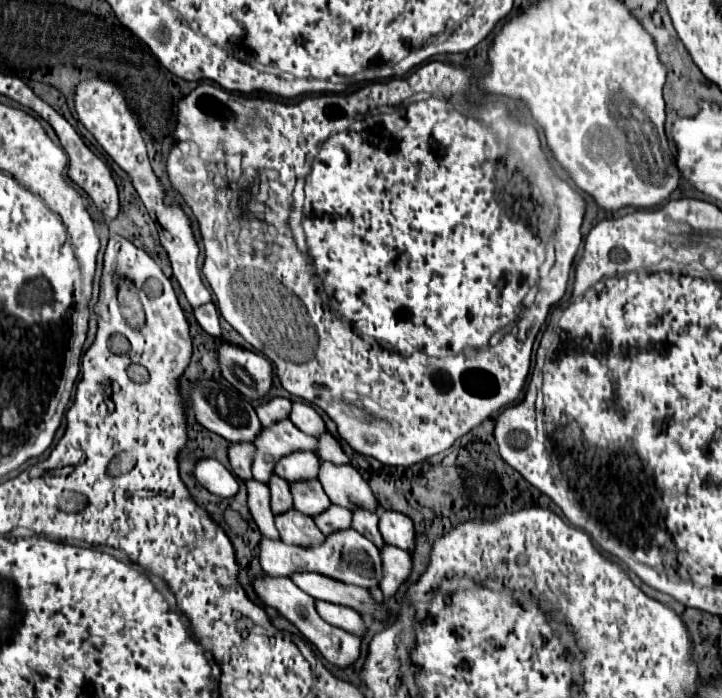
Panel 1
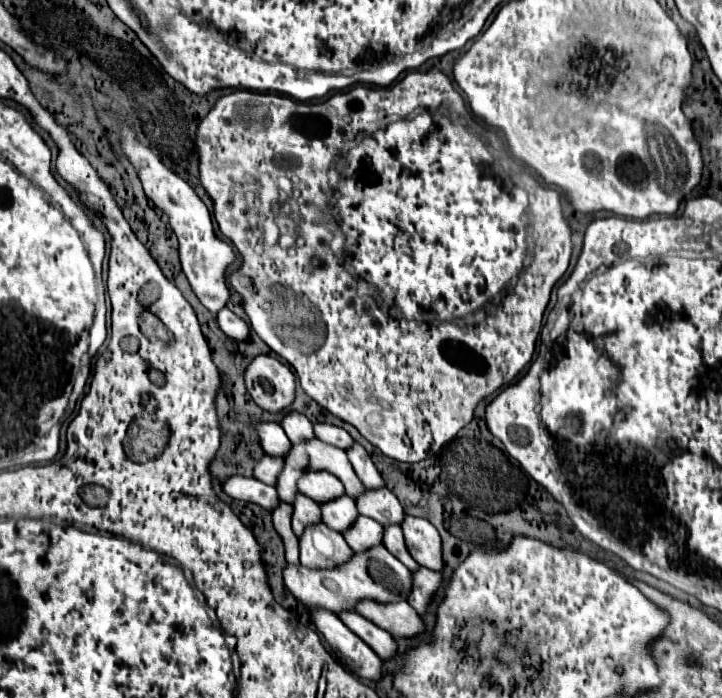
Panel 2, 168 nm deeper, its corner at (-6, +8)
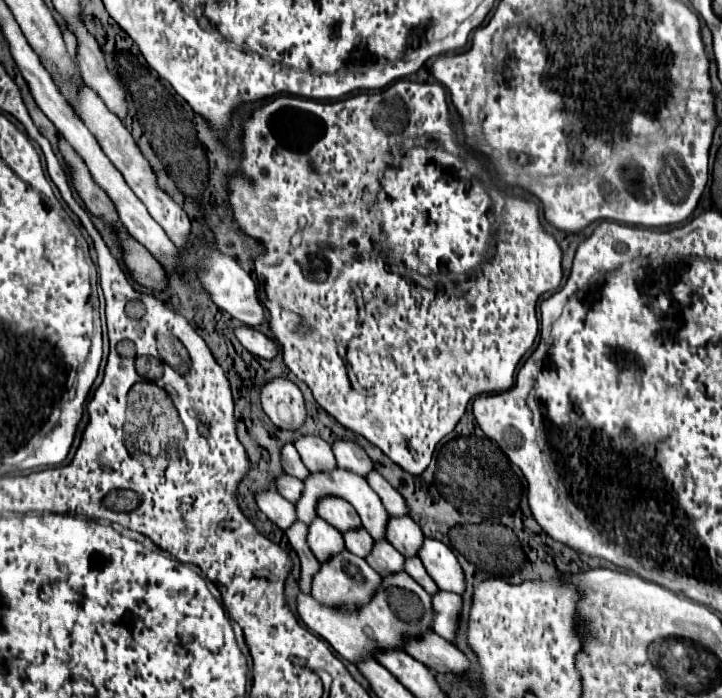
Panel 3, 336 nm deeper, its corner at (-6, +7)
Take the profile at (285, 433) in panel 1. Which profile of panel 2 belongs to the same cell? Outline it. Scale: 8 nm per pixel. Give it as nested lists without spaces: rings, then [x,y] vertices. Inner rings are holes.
[[[311,438],[311,440],[303,440],[301,444],[291,444],[289,452],[285,454],[285,462],[283,462],[283,472],[279,474],[277,478],[277,494],[281,500],[293,504],[293,498],[295,498],[295,492],[297,492],[297,480],[299,476],[305,472],[305,470],[329,470],[331,474],[335,474],[343,486],[345,486],[345,492],[353,498],[357,496],[357,492],[361,492],[361,482],[359,478],[355,476],[349,460],[347,460],[347,454],[341,450],[341,448],[333,448],[331,444],[325,444],[323,440],[317,440],[317,438]]]

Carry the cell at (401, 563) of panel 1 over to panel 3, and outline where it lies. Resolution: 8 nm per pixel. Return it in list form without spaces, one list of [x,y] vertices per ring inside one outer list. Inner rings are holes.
[[[439,591],[437,595],[433,595],[433,609],[435,609],[433,631],[437,635],[445,637],[447,641],[455,643],[457,623],[459,623],[461,611],[463,611],[463,599],[461,599],[461,595]]]

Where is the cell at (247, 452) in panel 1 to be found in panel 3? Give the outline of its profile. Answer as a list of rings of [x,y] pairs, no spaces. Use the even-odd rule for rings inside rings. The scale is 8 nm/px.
[[[283,475],[281,479],[277,479],[277,491],[291,503],[297,503],[297,497],[301,495],[301,481],[289,477],[289,475]]]

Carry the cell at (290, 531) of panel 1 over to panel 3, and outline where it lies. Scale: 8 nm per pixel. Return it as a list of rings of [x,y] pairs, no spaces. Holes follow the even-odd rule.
[[[345,551],[321,565],[313,579],[313,597],[325,605],[345,605],[345,609],[357,609],[357,605],[365,605],[365,601],[373,599],[373,589],[377,589],[377,585],[381,585],[381,575],[375,573],[365,559]]]

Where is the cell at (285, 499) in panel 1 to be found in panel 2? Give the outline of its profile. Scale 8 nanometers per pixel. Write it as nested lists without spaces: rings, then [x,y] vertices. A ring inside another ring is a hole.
[[[297,492],[295,502],[293,502],[293,516],[291,516],[293,532],[297,536],[301,536],[307,524],[313,524],[313,522],[319,522],[319,520],[321,520],[321,512],[319,512],[317,502],[313,502],[305,494]]]

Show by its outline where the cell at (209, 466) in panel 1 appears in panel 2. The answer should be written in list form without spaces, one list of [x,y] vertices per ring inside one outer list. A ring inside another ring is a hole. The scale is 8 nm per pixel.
[[[229,476],[223,482],[223,490],[225,494],[229,494],[235,500],[247,500],[247,502],[255,502],[267,510],[271,510],[279,496],[277,490],[273,486],[267,486],[255,478],[245,478],[245,476]]]

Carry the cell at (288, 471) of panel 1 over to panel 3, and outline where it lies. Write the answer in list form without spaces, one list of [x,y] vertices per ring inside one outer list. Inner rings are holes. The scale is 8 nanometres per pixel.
[[[323,497],[317,503],[317,513],[321,519],[329,521],[329,525],[339,529],[339,533],[345,533],[345,529],[357,529],[357,525],[361,525],[357,511],[339,497]]]

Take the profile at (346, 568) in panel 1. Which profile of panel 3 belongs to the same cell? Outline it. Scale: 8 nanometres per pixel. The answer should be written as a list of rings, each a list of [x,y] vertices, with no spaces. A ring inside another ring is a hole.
[[[395,573],[383,577],[381,587],[377,589],[371,603],[361,607],[357,613],[345,613],[343,609],[325,607],[315,601],[315,597],[299,593],[297,611],[303,623],[315,631],[315,635],[323,637],[341,657],[349,663],[359,665],[365,657],[375,657],[377,649],[405,649],[401,641],[405,637],[413,637],[413,633],[425,633],[429,629],[429,613],[433,613],[431,595],[407,573]]]

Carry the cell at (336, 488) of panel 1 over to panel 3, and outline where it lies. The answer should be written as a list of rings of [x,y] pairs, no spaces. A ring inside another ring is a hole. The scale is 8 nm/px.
[[[391,517],[387,525],[387,539],[403,557],[415,557],[425,537],[411,517]]]

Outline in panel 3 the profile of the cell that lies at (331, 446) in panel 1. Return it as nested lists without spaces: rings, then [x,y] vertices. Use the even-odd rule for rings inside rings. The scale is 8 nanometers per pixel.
[[[371,471],[367,475],[367,483],[373,487],[373,491],[381,497],[385,509],[389,511],[389,515],[395,515],[395,517],[405,517],[409,515],[409,507],[405,503],[405,499],[377,473],[377,471]]]

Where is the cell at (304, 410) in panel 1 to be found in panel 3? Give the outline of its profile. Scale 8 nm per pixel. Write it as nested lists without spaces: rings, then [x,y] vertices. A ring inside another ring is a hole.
[[[335,441],[333,443],[333,453],[335,453],[337,465],[341,469],[349,469],[351,473],[357,473],[361,477],[365,477],[365,473],[373,471],[373,461],[353,441]]]

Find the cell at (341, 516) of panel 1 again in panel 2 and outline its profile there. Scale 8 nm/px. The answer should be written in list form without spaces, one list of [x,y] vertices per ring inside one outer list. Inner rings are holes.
[[[357,516],[357,520],[343,532],[345,542],[355,548],[355,552],[371,548],[371,544],[381,544],[383,528],[375,520],[369,520],[367,516]]]

